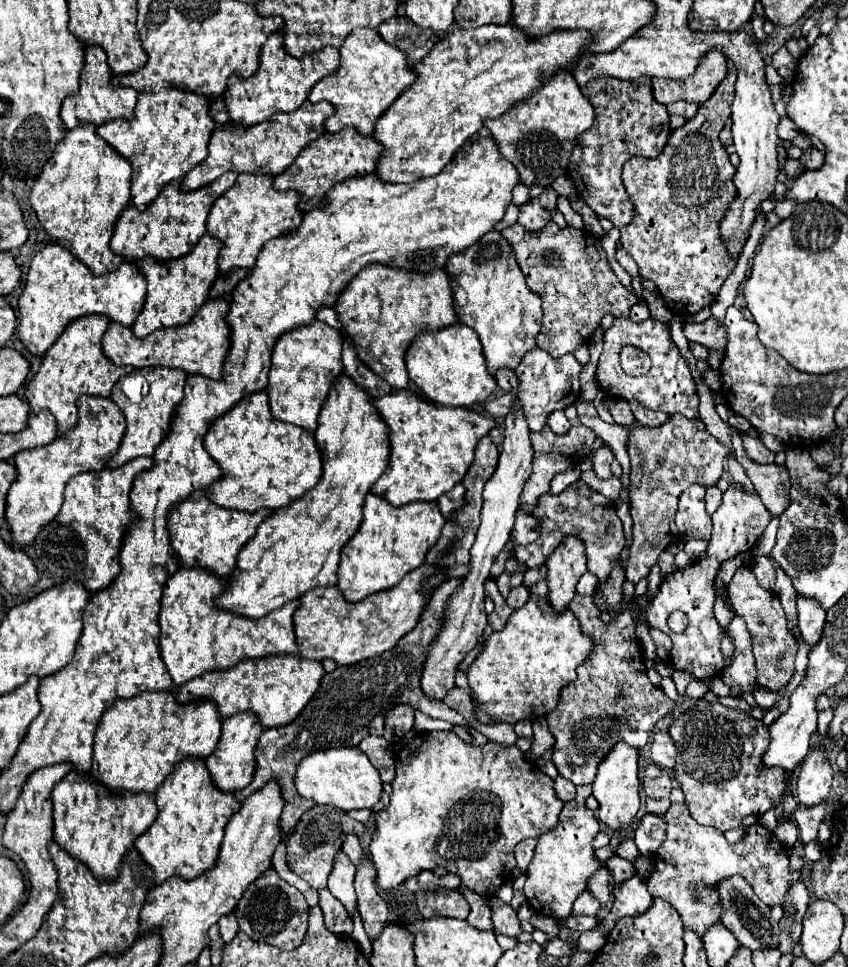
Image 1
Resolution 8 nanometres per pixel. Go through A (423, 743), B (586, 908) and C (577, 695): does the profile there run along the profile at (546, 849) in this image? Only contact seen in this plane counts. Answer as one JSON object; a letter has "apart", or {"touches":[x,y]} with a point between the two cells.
{"A":{"touches":[556,824]},"B":{"touches":[575,901]},"C":{"touches":[584,784]}}

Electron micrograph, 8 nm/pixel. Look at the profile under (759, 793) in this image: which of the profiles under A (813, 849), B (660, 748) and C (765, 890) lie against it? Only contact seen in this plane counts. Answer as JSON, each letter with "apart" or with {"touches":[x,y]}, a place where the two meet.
{"A":"apart","B":{"touches":[675,748]},"C":{"touches":[701,823]}}

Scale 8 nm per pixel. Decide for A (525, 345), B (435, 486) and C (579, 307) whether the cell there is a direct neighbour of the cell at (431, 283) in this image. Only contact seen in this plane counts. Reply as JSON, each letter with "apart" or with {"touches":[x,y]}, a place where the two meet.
{"A":{"touches":[452,294]},"B":{"touches":[400,389]},"C":"apart"}

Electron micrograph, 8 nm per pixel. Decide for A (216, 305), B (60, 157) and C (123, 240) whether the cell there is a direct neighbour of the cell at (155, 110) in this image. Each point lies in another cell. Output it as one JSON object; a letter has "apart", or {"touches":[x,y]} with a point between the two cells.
{"A":"apart","B":{"touches":[121,156]},"C":{"touches":[155,197]}}

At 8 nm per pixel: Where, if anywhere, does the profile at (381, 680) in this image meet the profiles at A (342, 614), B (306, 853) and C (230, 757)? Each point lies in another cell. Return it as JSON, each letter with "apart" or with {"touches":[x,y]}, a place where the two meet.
{"A":{"touches":[396,642]},"B":{"touches":[300,818]},"C":{"touches":[256,762]}}

